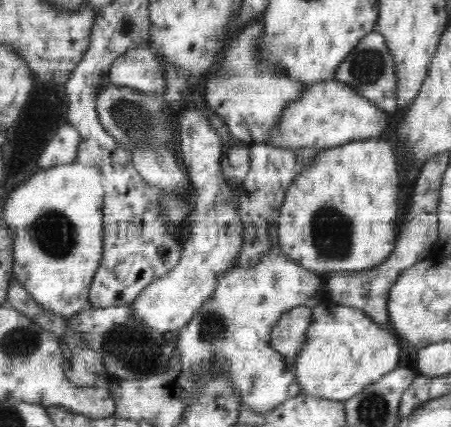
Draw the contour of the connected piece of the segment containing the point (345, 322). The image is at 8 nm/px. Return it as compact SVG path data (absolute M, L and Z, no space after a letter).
M323 302L312 309L311 325L307 329L307 341L297 353L293 372L301 386L301 394L343 402L363 391L370 383L381 379L386 373L391 373L399 363L399 355L401 355L399 337L395 335L389 322L381 326L373 322L371 317L361 309Z

